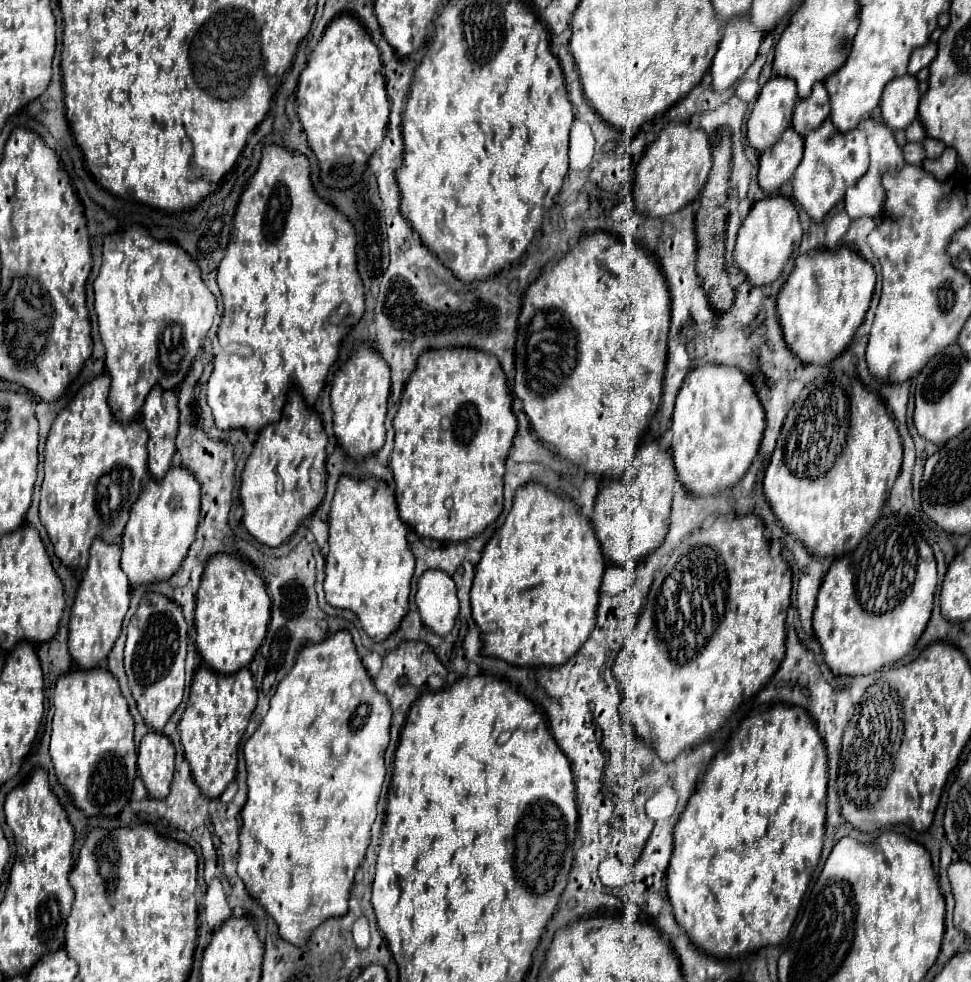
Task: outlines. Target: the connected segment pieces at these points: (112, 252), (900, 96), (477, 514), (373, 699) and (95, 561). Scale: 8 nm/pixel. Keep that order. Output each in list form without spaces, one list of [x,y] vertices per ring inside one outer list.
[[[130,226],[112,232],[102,244],[102,268],[94,282],[94,310],[98,316],[100,340],[106,348],[106,370],[112,378],[110,408],[120,422],[130,422],[140,414],[144,398],[154,384],[176,388],[188,374],[194,356],[202,348],[204,336],[216,314],[216,298],[202,280],[202,272],[186,250],[174,242],[156,240],[146,228]]]
[[[906,74],[904,78],[896,78],[896,82],[890,82],[884,88],[882,94],[882,118],[888,128],[892,130],[904,130],[918,118],[918,82],[914,76]]]
[[[448,346],[446,350],[428,350],[418,362],[408,386],[404,388],[394,418],[394,450],[390,470],[396,484],[396,504],[400,518],[420,536],[432,540],[470,540],[486,530],[502,514],[502,478],[504,462],[516,434],[516,416],[506,386],[506,374],[494,356],[476,348]]]
[[[338,630],[330,636],[326,636],[322,642],[308,644],[304,650],[296,656],[296,662],[292,670],[280,680],[276,694],[270,700],[270,710],[264,716],[262,724],[256,728],[252,738],[244,744],[244,756],[246,756],[246,770],[248,770],[248,800],[242,808],[242,832],[240,832],[240,860],[238,860],[238,874],[244,880],[248,892],[266,908],[266,912],[276,920],[280,928],[280,936],[290,944],[304,944],[310,930],[314,930],[318,924],[322,924],[330,916],[344,916],[348,910],[348,892],[354,882],[354,874],[366,854],[366,848],[370,844],[370,828],[376,818],[376,804],[380,798],[380,788],[384,782],[384,752],[390,742],[390,716],[392,710],[388,706],[388,698],[380,694],[368,676],[366,668],[362,666],[362,660],[356,652],[356,646],[352,642],[352,636],[348,630]]]
[[[96,538],[96,542],[92,542],[92,548],[90,548],[90,562],[84,570],[82,582],[74,598],[68,646],[74,662],[86,670],[106,660],[108,652],[112,650],[120,634],[122,620],[128,612],[130,582],[120,568],[120,556],[122,556],[120,544],[106,544],[102,538]]]

